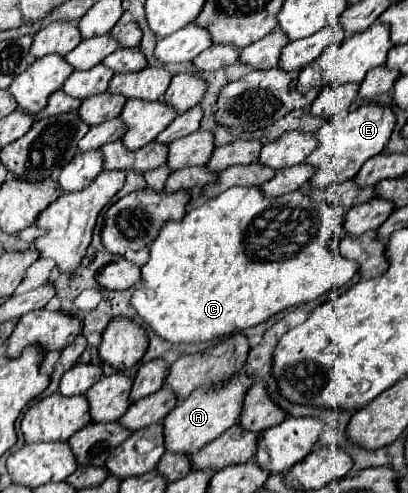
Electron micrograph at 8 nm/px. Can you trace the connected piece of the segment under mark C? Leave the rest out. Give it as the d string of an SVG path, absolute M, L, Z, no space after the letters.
M231 187L229 191L225 191L225 193L221 193L213 199L207 199L201 207L195 207L195 209L187 211L181 221L167 221L165 223L159 237L151 245L151 259L141 267L145 287L137 289L133 293L131 303L137 309L137 313L145 319L145 323L149 323L151 329L159 337L163 337L171 343L203 343L203 341L209 341L209 339L215 339L215 337L223 337L223 335L231 335L235 331L249 329L253 325L259 325L259 323L267 321L269 317L273 317L275 313L279 313L287 307L295 307L295 305L317 299L325 291L347 283L357 273L359 265L355 261L341 257L339 253L335 253L329 247L329 243L339 239L341 229L343 229L343 221L345 221L345 211L337 203L317 203L309 195L303 195L301 191L291 191L291 193L285 193L285 195L279 195L279 197L265 197L261 187Z

